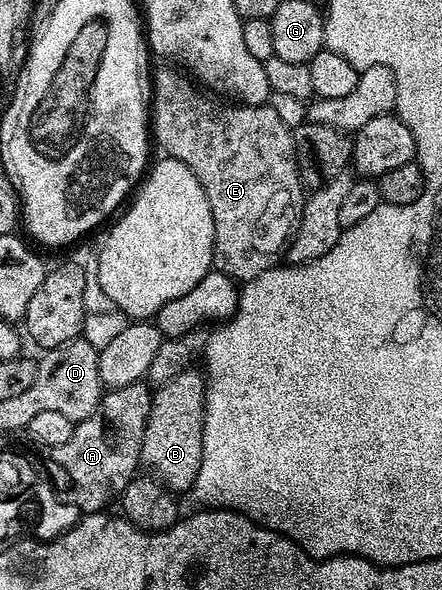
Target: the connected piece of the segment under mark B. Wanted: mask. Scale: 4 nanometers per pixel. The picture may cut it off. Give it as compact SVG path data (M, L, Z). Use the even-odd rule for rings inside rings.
M200 370L179 373L152 392L153 404L141 442L141 463L170 491L188 492L193 486L203 453L205 428L205 377Z

